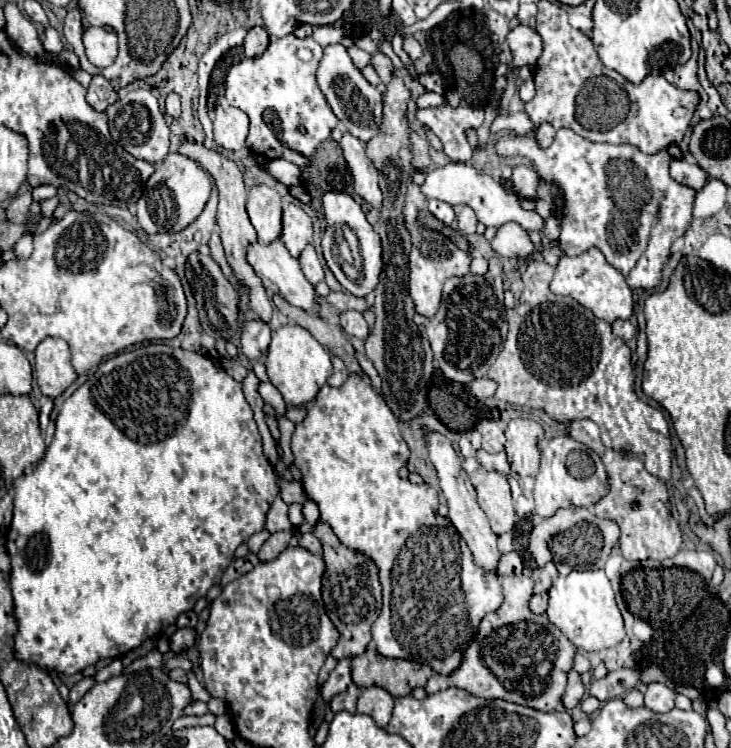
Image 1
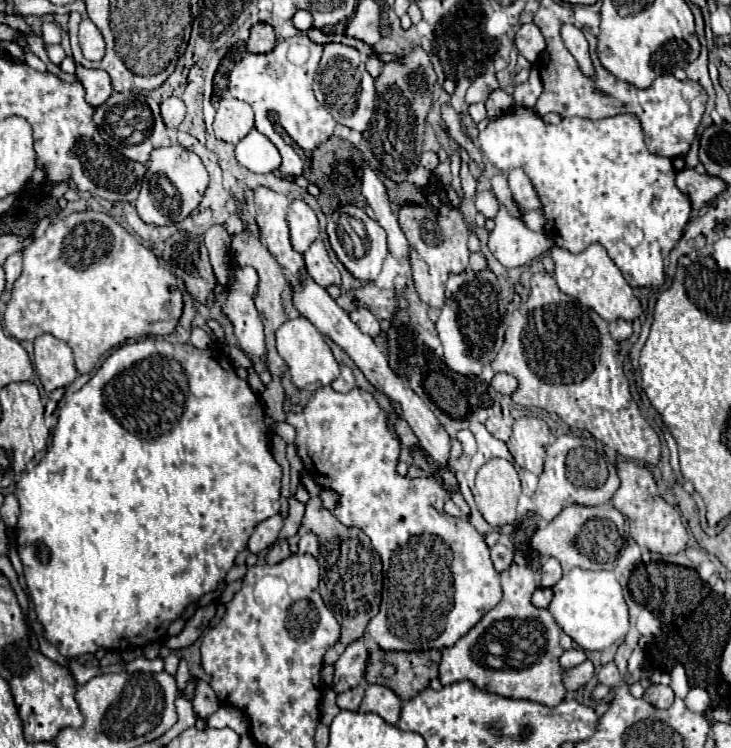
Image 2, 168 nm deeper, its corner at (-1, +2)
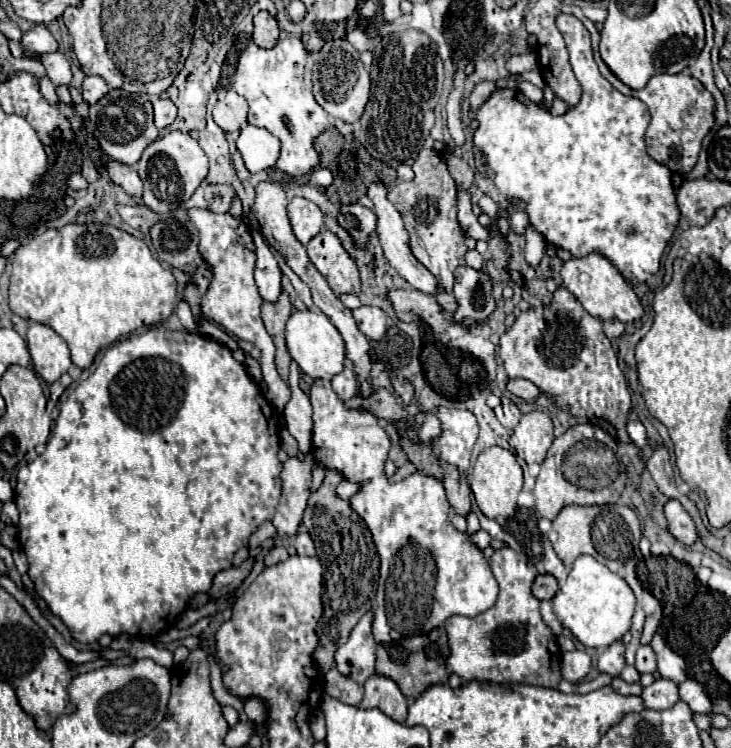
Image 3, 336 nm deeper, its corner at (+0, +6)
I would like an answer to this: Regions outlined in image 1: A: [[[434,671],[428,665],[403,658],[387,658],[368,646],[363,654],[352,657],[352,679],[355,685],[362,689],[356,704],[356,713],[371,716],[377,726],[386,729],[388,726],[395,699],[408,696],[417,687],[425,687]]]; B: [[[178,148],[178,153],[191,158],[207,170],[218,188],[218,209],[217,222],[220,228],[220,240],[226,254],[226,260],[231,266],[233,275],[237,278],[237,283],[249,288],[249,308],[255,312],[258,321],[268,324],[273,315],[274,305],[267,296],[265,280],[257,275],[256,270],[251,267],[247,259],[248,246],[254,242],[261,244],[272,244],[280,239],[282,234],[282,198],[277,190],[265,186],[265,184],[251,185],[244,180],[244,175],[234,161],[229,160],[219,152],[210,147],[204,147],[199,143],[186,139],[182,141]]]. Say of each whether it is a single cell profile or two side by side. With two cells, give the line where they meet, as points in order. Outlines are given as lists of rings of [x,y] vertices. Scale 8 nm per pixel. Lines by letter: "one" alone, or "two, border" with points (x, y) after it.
A: two, border (362, 689), (368, 685), (379, 685), (394, 699)
B: two, border (248, 188), (245, 202), (246, 214), (256, 231), (258, 240)

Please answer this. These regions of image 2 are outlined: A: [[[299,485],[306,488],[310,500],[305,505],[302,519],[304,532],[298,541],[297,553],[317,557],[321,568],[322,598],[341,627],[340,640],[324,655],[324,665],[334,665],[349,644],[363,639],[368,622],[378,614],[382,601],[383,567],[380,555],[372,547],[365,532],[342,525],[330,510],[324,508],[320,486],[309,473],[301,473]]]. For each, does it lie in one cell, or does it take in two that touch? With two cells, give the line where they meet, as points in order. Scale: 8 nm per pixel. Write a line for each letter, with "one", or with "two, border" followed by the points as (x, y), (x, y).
A: two, border (304, 530), (310, 530), (317, 537), (317, 557)

